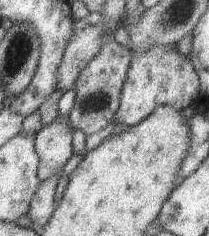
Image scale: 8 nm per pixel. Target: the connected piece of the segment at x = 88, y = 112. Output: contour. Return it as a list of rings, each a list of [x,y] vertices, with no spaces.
[[[117,41],[103,44],[101,52],[83,68],[76,80],[75,104],[68,115],[69,124],[83,134],[95,134],[104,130],[112,122],[120,107],[120,96],[129,72],[132,52],[129,46]]]

